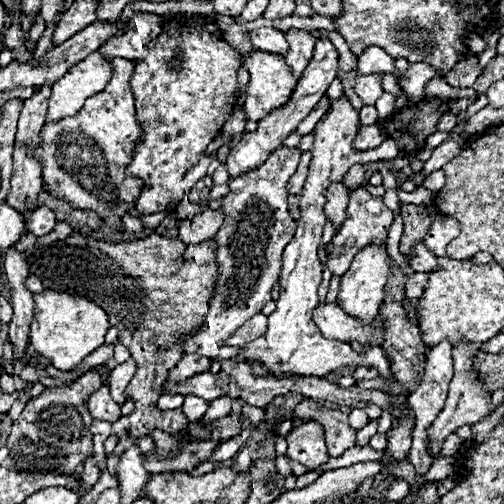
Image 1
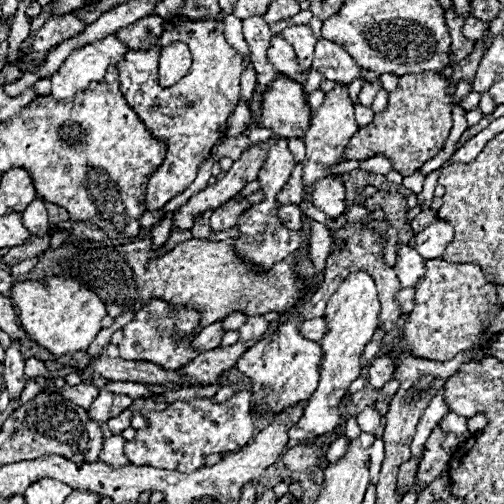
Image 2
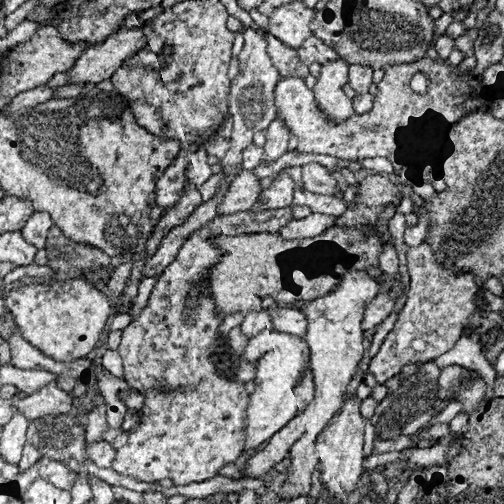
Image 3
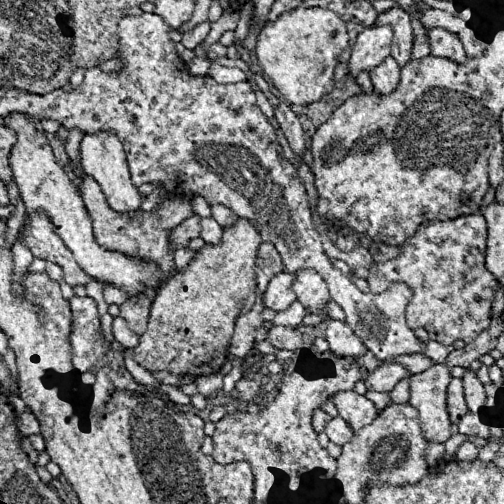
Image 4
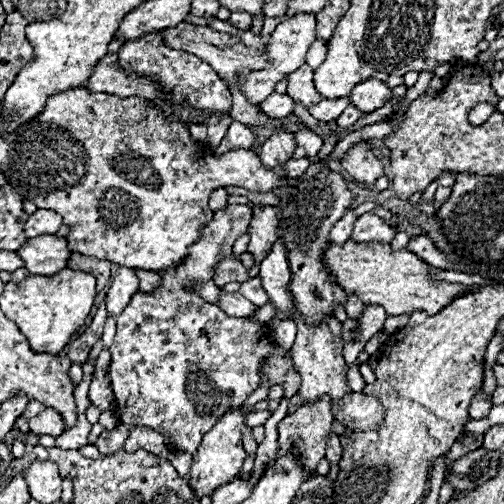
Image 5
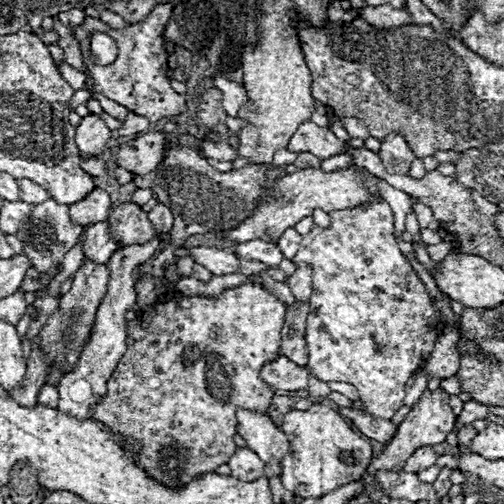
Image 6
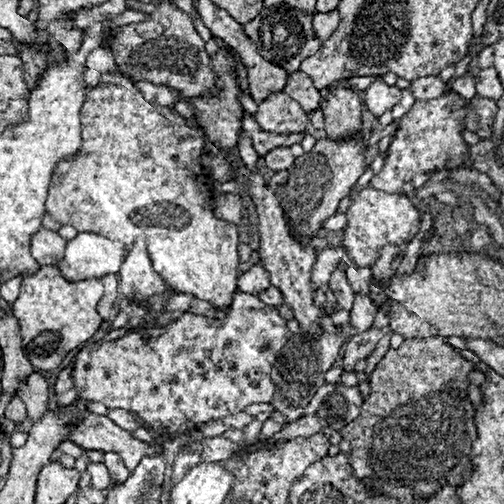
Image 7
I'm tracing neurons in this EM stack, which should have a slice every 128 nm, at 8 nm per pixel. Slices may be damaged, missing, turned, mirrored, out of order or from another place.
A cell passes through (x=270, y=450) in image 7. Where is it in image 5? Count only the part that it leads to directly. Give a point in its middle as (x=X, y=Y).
(x=311, y=427)

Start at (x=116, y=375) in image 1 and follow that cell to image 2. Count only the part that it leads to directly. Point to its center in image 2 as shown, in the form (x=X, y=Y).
(x=100, y=413)

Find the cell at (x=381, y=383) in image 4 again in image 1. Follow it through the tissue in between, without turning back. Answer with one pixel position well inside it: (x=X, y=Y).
(x=272, y=41)

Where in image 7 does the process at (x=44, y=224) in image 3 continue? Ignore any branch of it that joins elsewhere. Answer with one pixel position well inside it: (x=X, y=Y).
(x=48, y=248)

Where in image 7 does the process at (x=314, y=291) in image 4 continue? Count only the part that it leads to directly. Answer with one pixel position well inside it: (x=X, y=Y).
(x=277, y=114)

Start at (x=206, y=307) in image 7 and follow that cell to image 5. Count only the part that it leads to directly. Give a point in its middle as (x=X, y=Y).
(x=234, y=303)

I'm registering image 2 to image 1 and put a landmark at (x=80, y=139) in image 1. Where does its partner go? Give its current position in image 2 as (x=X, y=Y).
(x=78, y=133)

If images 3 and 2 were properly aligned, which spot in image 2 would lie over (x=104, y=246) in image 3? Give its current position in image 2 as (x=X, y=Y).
(x=100, y=238)

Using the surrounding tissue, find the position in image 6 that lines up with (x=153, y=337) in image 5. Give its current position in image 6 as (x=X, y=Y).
(x=343, y=345)

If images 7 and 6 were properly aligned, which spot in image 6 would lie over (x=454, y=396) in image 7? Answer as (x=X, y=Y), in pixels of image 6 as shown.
(x=377, y=49)

